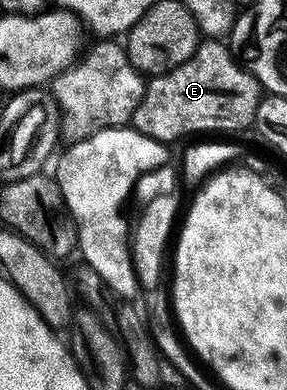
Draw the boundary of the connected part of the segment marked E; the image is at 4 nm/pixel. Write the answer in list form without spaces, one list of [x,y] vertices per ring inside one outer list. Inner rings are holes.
[[[203,40],[185,64],[167,74],[154,75],[144,85],[143,98],[135,109],[133,126],[145,136],[164,144],[172,144],[186,134],[203,134],[206,130],[243,130],[254,123],[260,97],[259,82],[241,65],[230,45],[223,40]]]

